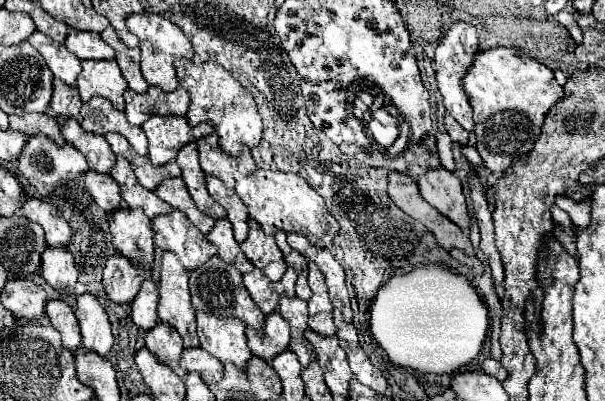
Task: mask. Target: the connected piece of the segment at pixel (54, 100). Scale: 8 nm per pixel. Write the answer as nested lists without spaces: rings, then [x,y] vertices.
[[[53,79],[53,97],[51,97],[51,109],[55,115],[65,115],[65,117],[75,117],[79,121],[79,109],[81,109],[81,99],[77,93],[75,85],[65,85],[59,83],[59,79]]]

